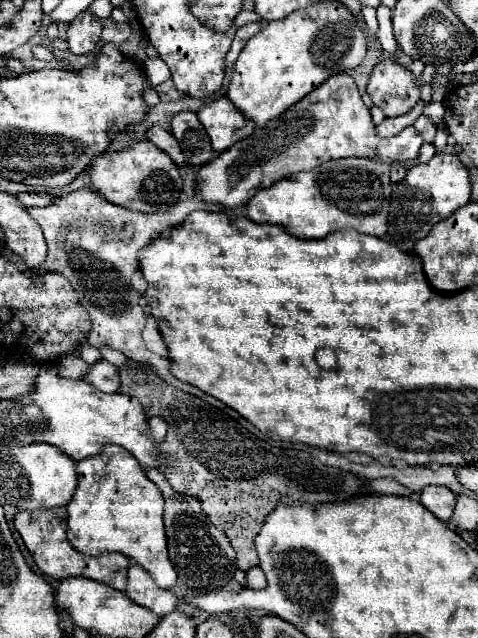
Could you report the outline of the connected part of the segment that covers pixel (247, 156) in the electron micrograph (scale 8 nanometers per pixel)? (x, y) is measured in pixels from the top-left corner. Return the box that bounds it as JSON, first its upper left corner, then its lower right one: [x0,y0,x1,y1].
[196,73,422,207]

